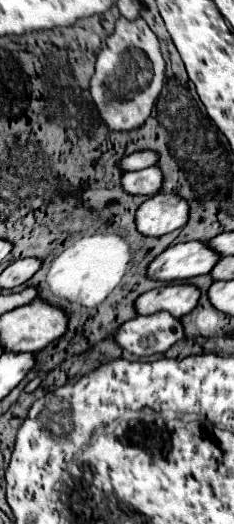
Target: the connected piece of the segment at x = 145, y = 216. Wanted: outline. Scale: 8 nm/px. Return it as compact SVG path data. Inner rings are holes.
M155 194L139 206L135 218L141 234L163 236L189 220L189 202L177 194Z

